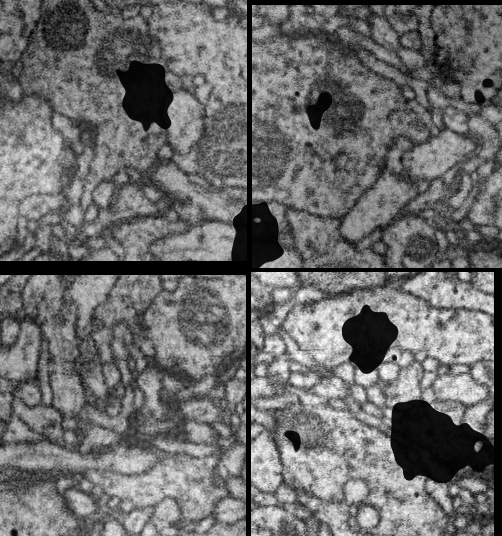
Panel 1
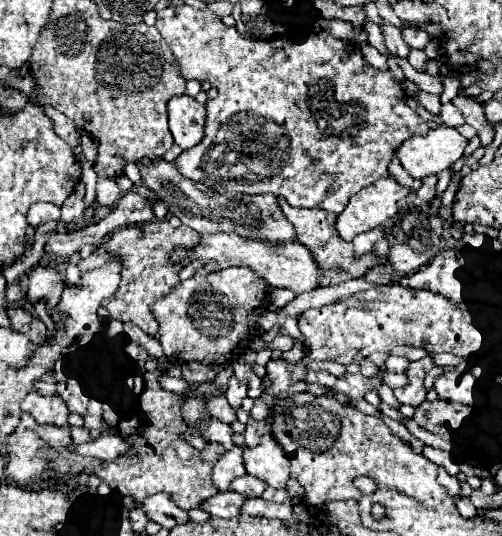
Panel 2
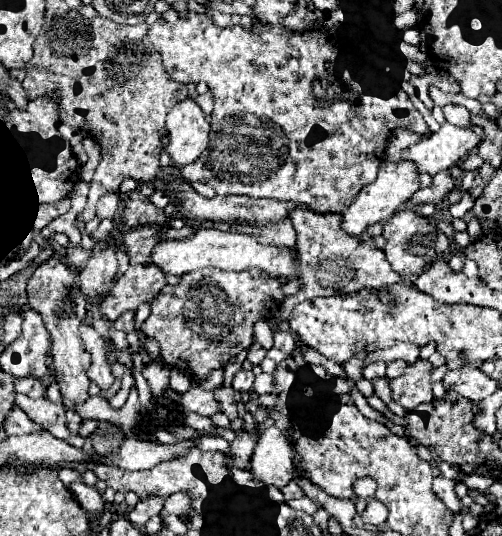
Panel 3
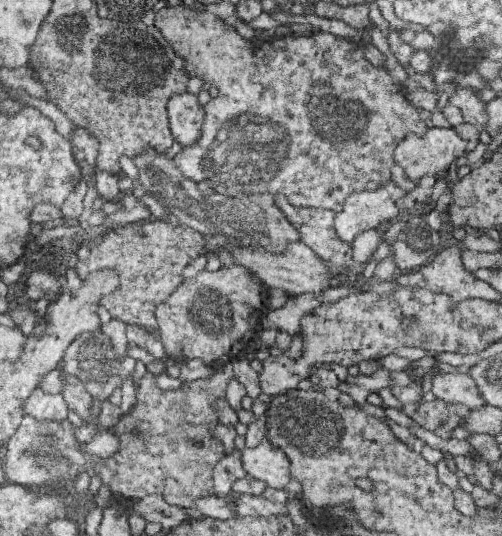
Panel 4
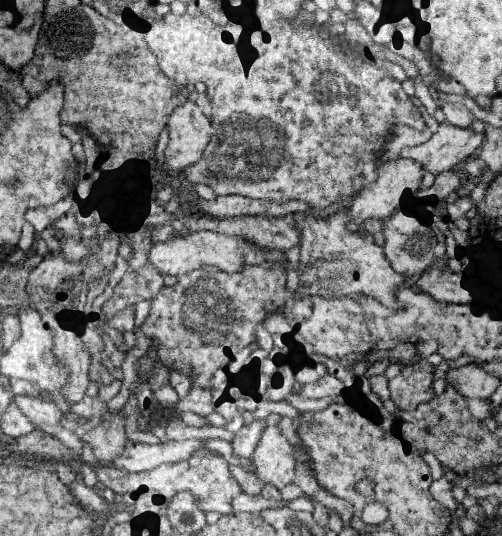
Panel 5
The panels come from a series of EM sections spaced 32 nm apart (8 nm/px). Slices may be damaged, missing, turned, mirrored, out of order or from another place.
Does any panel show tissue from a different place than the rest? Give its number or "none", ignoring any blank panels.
none

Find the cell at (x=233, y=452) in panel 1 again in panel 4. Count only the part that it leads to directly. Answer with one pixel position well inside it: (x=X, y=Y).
(x=229, y=469)

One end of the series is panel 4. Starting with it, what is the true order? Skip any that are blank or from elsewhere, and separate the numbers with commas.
4, 2, 1, 3, 5

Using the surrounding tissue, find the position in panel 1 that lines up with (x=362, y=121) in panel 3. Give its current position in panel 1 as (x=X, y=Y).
(x=362, y=126)

